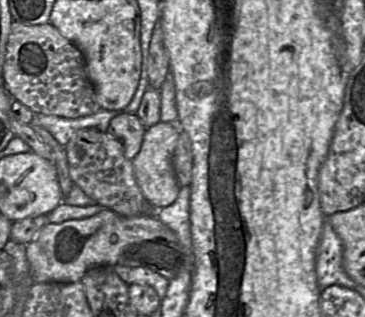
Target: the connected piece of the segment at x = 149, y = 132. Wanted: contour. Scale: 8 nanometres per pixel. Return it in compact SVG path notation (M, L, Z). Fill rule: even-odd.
M159 121L146 129L139 153L132 160L134 174L143 196L154 209L162 209L174 203L180 192L172 158L179 138L180 128L176 123Z

